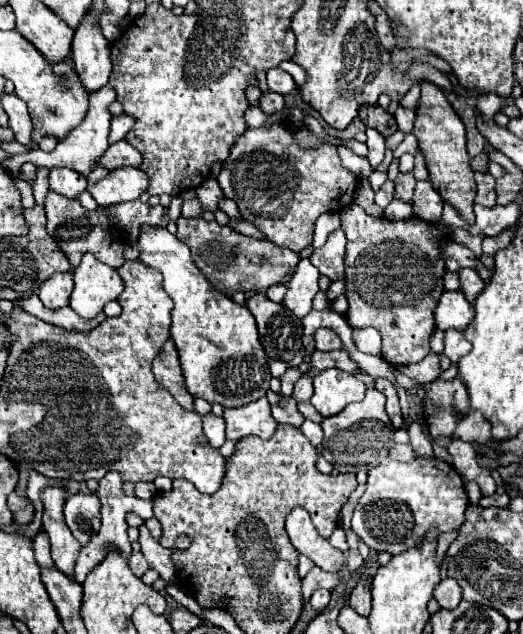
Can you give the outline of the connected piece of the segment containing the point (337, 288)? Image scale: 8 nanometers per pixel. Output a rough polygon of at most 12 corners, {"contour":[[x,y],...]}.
{"contour":[[343,279],[331,282],[327,290],[328,308],[345,292]]}

